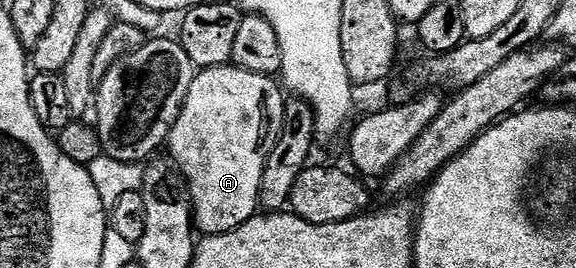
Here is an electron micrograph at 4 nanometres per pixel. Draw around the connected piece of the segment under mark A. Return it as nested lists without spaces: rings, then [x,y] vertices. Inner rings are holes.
[[[231,63],[213,69],[201,69],[190,83],[186,103],[174,127],[168,132],[166,149],[172,152],[171,164],[178,170],[186,186],[192,206],[192,219],[201,234],[225,233],[257,216],[262,175],[266,159],[280,138],[285,100],[281,86],[273,78],[240,69]]]

